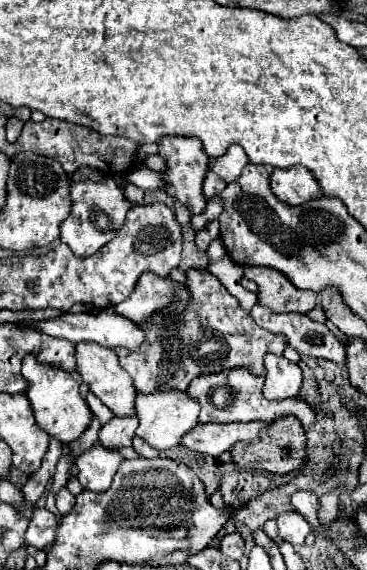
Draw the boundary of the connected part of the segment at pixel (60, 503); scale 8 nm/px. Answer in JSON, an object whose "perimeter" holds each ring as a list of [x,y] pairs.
{"perimeter":[[[61,487],[61,489],[57,491],[55,499],[57,499],[57,509],[59,509],[63,515],[67,515],[67,513],[73,509],[73,505],[75,505],[75,495],[71,495],[67,487]]]}

